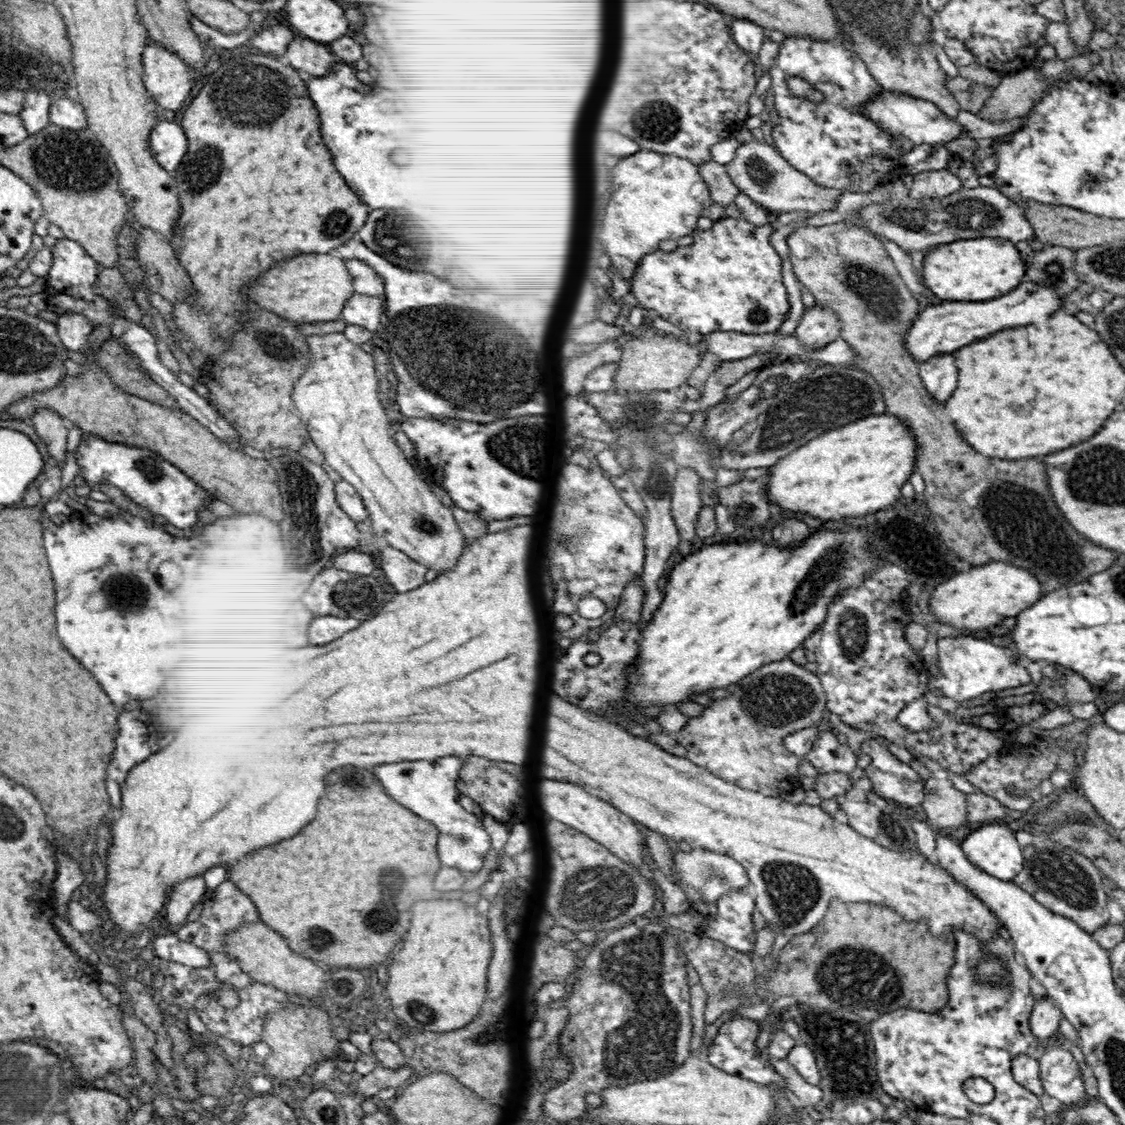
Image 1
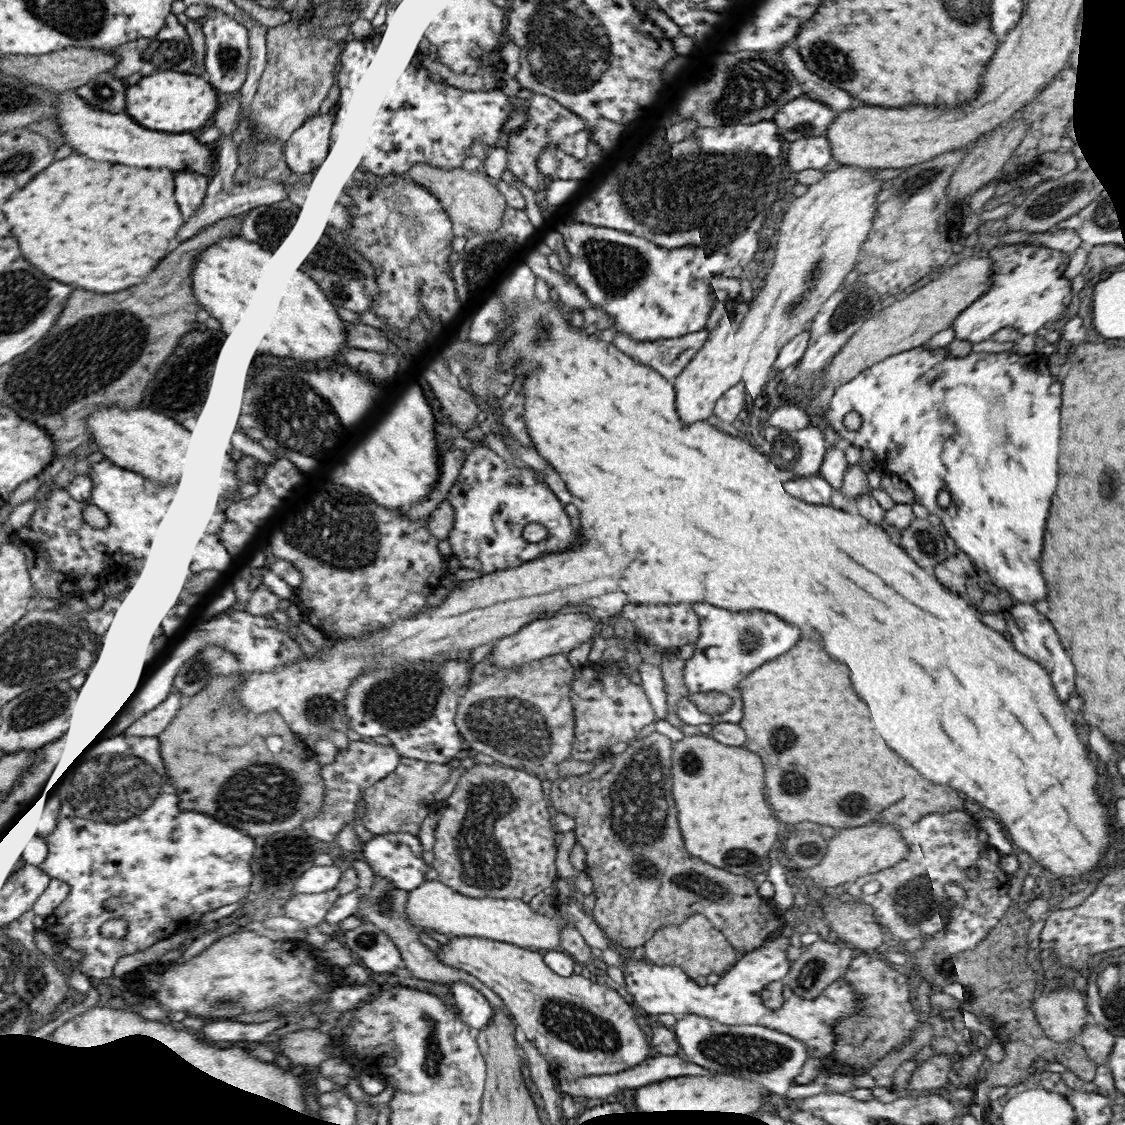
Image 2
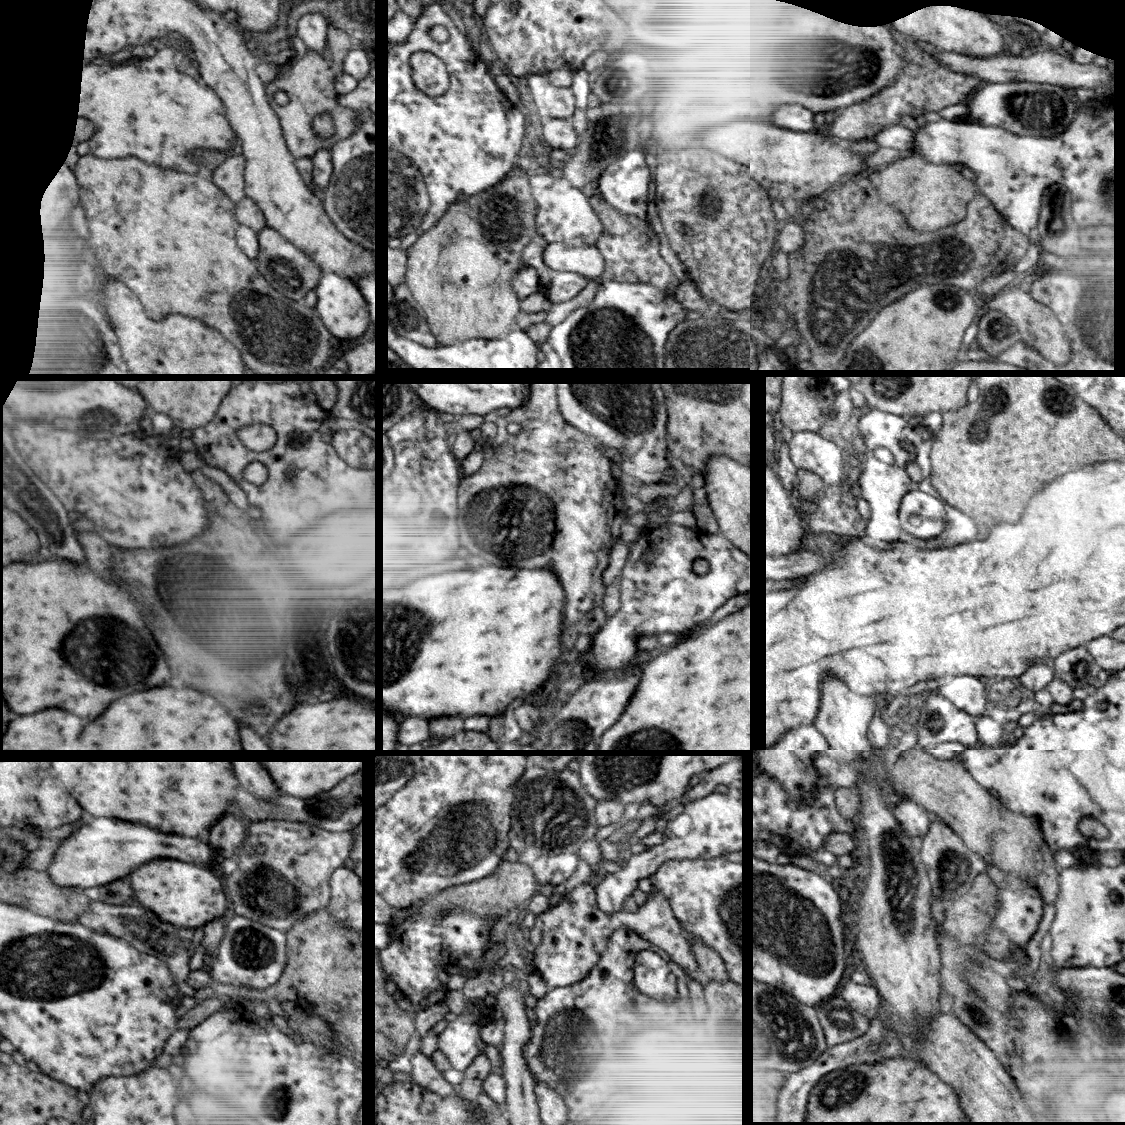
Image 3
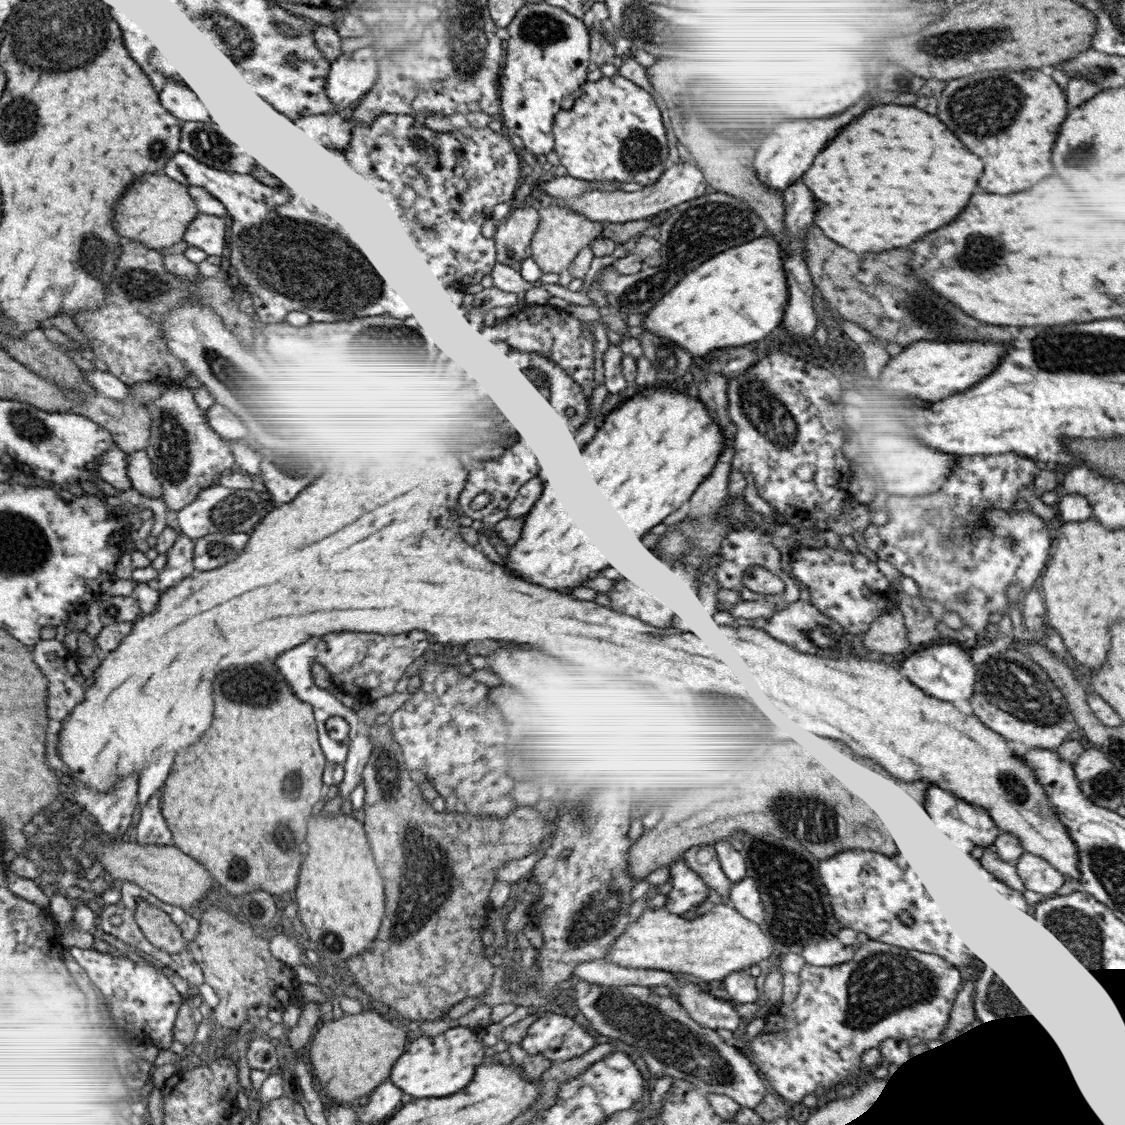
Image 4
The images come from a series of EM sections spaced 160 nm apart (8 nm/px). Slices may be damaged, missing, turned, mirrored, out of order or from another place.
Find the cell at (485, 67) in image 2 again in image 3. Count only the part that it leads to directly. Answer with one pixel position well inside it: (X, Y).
(460, 1041)

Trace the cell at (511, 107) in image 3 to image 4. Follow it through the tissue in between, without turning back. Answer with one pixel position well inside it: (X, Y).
(864, 891)

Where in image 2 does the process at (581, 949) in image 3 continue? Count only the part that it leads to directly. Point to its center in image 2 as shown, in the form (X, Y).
(552, 124)

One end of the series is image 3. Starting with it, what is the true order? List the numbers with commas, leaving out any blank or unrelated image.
3, 2, 1, 4

